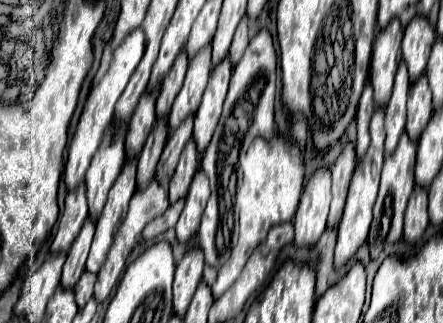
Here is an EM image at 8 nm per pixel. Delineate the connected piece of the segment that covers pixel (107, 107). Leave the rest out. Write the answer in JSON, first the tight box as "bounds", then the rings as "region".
{"bounds":[64,28,144,190],"region":[[[142,28],[134,30],[116,50],[114,54],[114,60],[108,68],[108,72],[104,74],[104,78],[92,88],[86,104],[84,104],[84,112],[80,116],[80,122],[78,122],[78,128],[76,128],[76,134],[70,142],[70,154],[68,154],[68,162],[66,162],[66,170],[64,170],[64,182],[68,186],[68,190],[74,190],[76,186],[80,186],[84,182],[84,176],[86,176],[86,170],[92,162],[92,156],[96,154],[100,142],[102,142],[102,136],[106,132],[106,128],[112,124],[114,120],[114,104],[116,100],[120,98],[120,94],[124,92],[130,76],[134,74],[140,58],[144,54],[144,32]]]}

